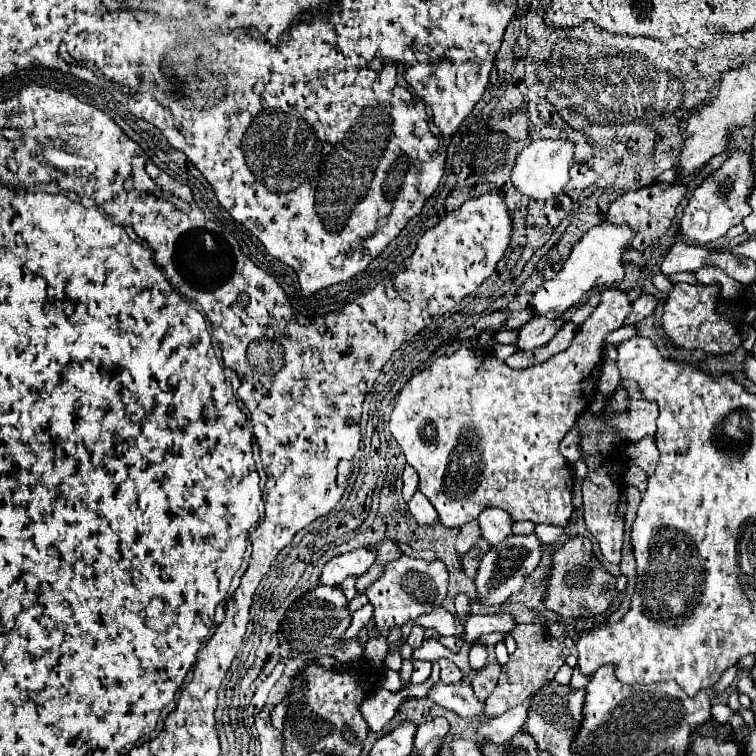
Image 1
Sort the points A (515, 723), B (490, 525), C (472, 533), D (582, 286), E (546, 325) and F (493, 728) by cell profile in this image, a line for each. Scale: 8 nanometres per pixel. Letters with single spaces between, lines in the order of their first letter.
A F
B
C
D
E

